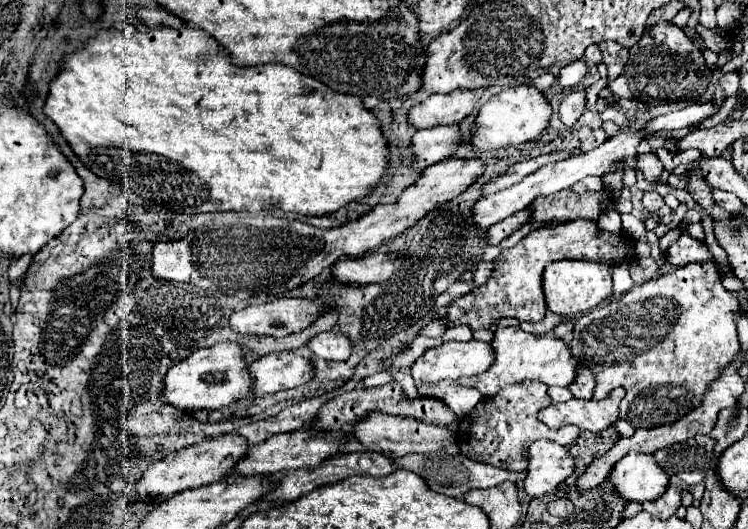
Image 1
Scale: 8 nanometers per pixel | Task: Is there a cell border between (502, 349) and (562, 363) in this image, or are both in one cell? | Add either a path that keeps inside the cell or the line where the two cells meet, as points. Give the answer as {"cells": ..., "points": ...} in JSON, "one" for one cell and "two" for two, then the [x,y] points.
{"cells":"one","points":[[516,367],[537,369]]}

